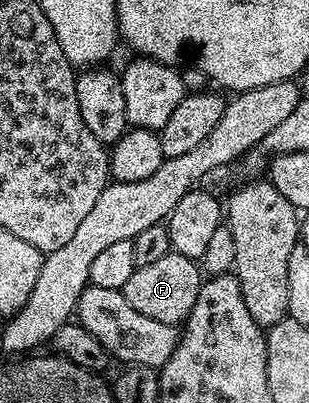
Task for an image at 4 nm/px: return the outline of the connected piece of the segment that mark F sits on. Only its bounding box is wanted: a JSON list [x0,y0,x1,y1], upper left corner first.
[123,251,202,327]

